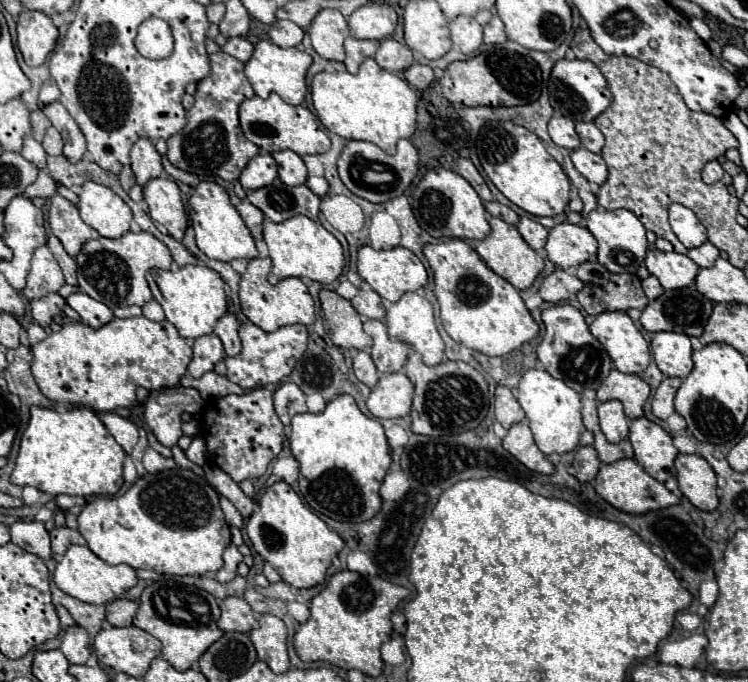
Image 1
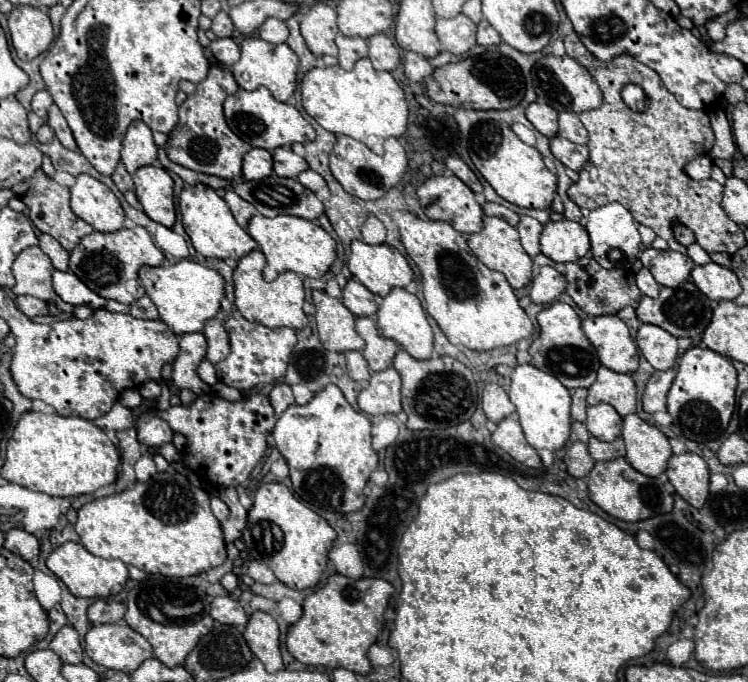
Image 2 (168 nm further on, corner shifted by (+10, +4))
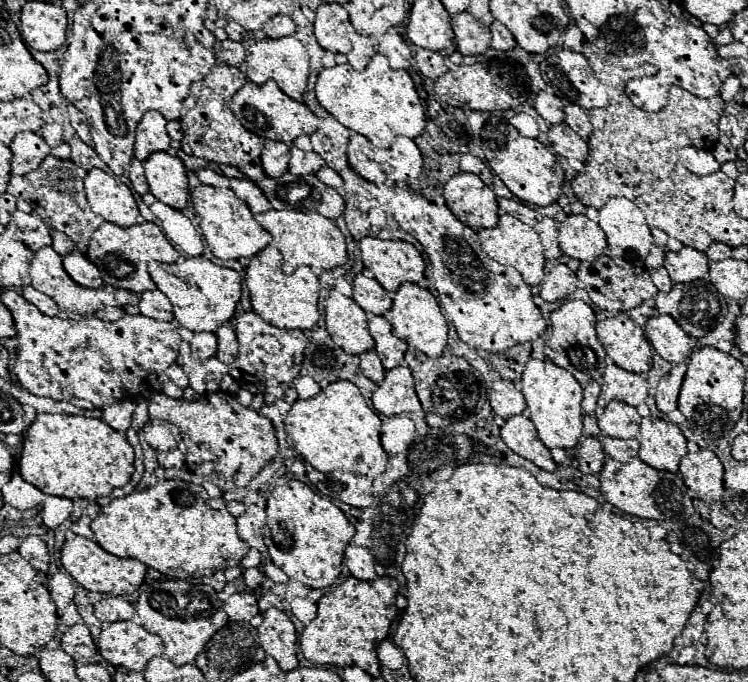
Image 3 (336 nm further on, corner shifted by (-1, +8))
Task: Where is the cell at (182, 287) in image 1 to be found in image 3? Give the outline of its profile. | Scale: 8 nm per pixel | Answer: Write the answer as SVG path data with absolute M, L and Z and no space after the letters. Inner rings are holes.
M179 257L175 263L149 263L147 267L151 279L155 281L157 289L171 301L175 321L193 331L217 331L221 323L229 321L233 315L241 289L239 289L239 275L237 271L217 265L207 257Z

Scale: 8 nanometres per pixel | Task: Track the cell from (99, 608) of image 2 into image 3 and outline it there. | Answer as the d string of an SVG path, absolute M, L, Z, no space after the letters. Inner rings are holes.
M109 595L101 601L97 601L95 605L95 615L99 621L117 621L117 619L131 619L133 615L133 607L129 603L125 603L121 597Z

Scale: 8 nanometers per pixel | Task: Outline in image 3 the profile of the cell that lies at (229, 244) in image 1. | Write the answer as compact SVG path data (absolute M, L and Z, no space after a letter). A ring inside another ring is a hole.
M197 185L193 189L193 209L195 209L195 221L199 223L209 249L219 259L253 257L259 253L261 241L263 241L263 249L271 243L271 235L259 223L253 221L243 201L239 201L231 189Z

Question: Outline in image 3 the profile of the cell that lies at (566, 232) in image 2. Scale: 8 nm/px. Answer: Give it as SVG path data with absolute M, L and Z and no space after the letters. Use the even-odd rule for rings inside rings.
M569 213L567 219L563 223L559 223L559 249L567 257L573 257L573 259L579 259L579 261L591 261L597 255L601 255L603 249L605 249L603 229L595 221L591 221L589 217L585 217L585 215Z

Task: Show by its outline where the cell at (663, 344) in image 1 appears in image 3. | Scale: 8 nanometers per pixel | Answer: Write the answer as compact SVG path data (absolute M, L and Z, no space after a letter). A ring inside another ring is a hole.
M653 313L647 321L647 339L661 359L675 365L687 359L689 355L689 337L681 331L681 327L669 317L661 313Z

